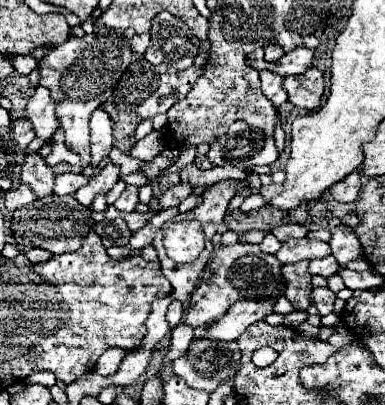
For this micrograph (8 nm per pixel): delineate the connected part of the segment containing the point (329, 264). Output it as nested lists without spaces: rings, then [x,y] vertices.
[[[329,255],[329,257],[325,257],[325,259],[313,259],[313,261],[309,263],[309,273],[311,273],[311,275],[329,277],[329,275],[333,275],[333,273],[337,273],[337,271],[339,271],[339,265],[337,265],[337,261],[335,261],[333,255]]]

